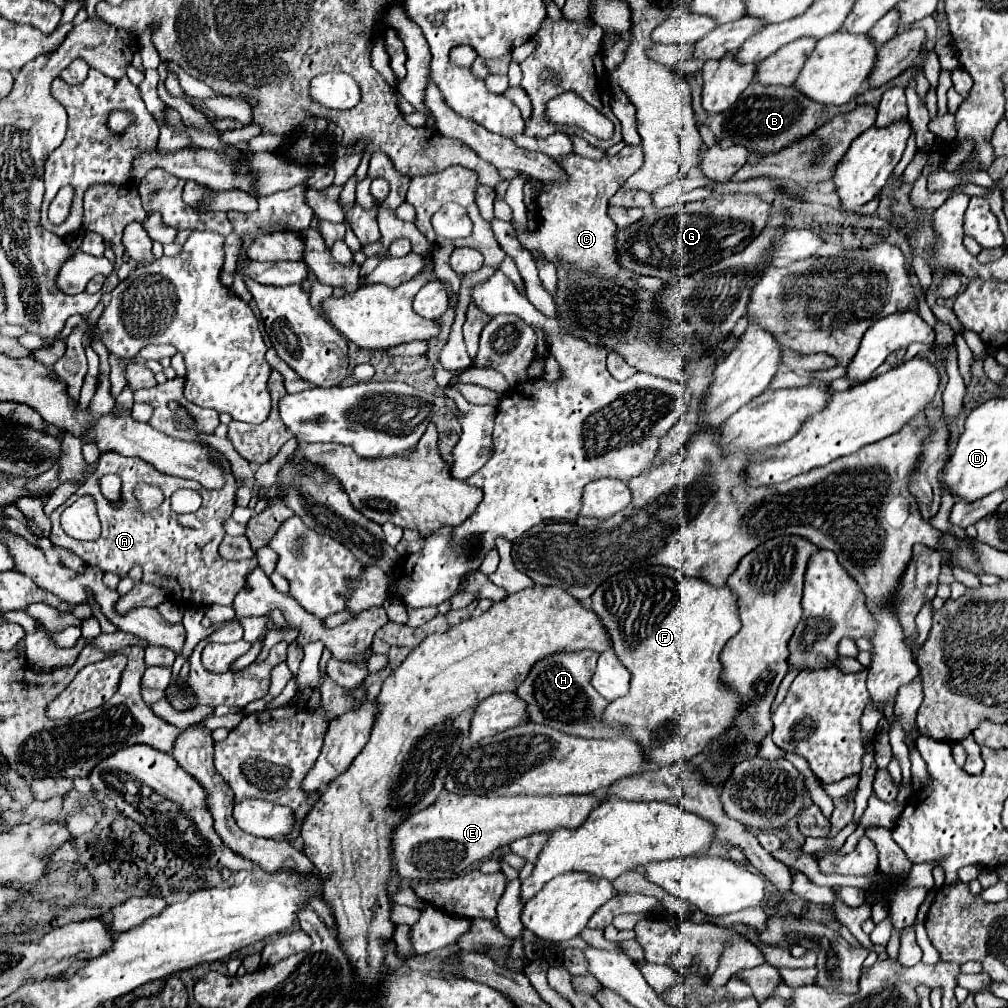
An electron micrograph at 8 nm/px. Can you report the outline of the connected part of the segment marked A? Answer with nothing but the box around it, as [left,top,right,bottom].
[51,452,257,610]

